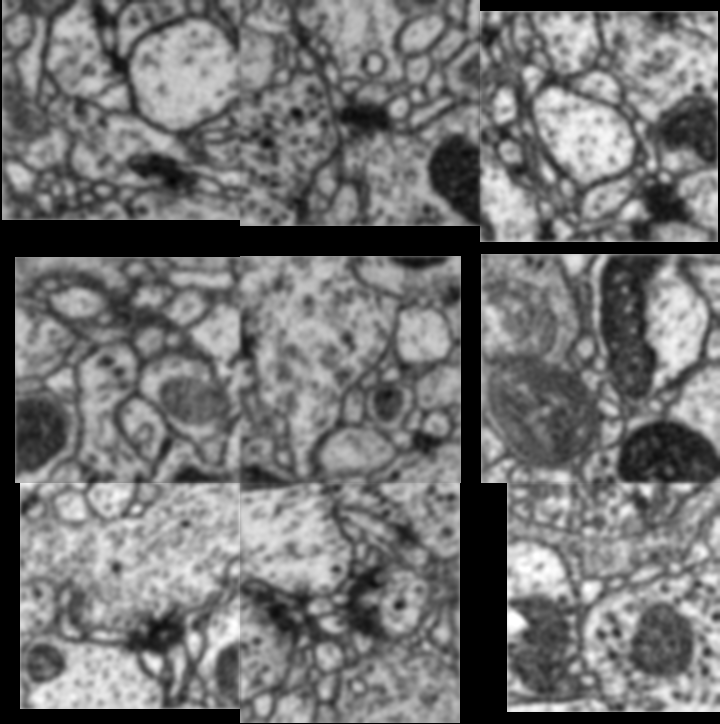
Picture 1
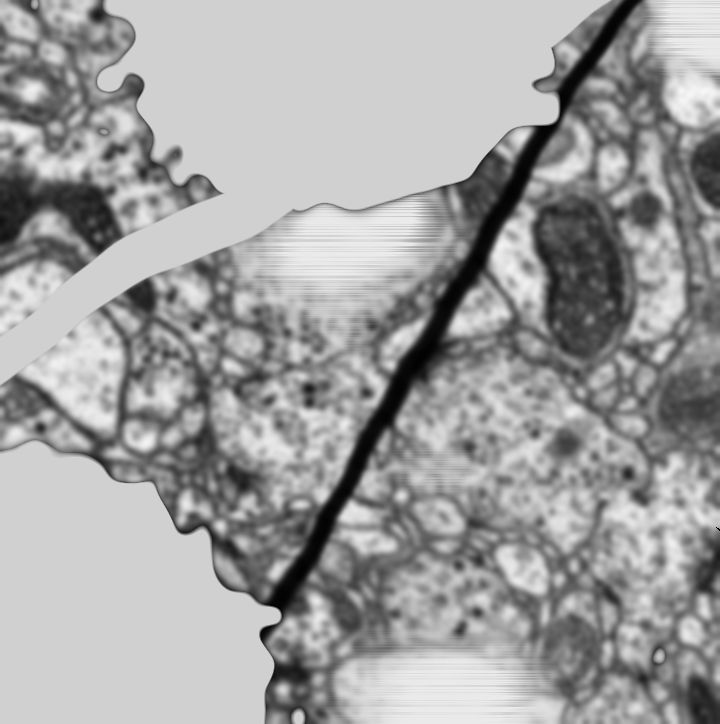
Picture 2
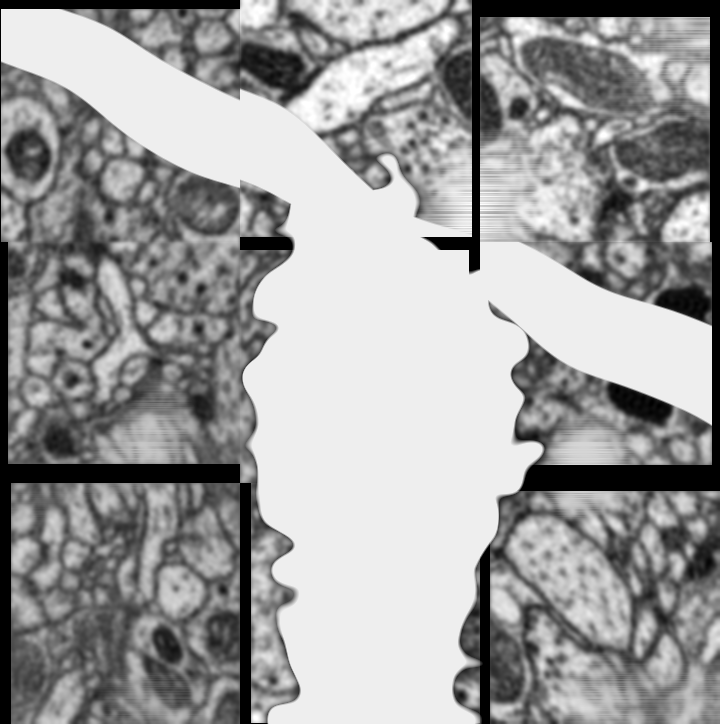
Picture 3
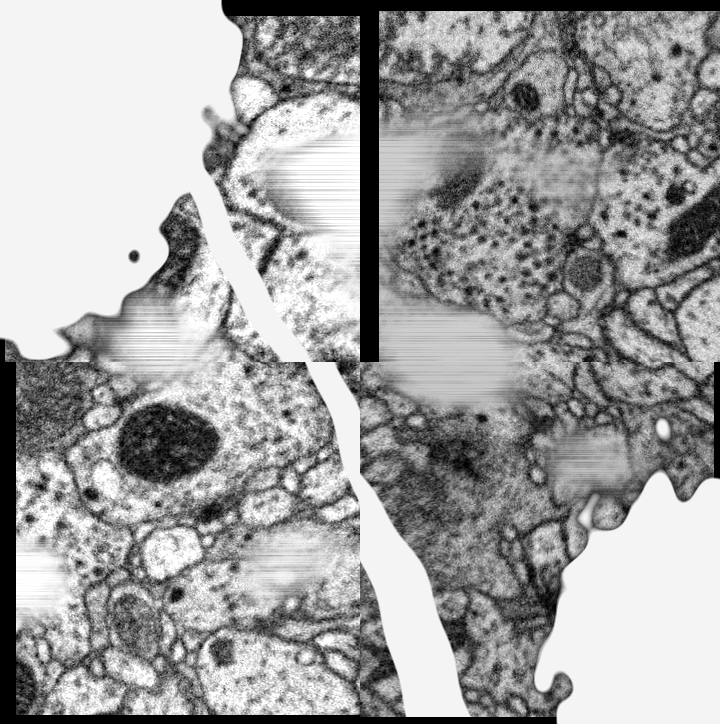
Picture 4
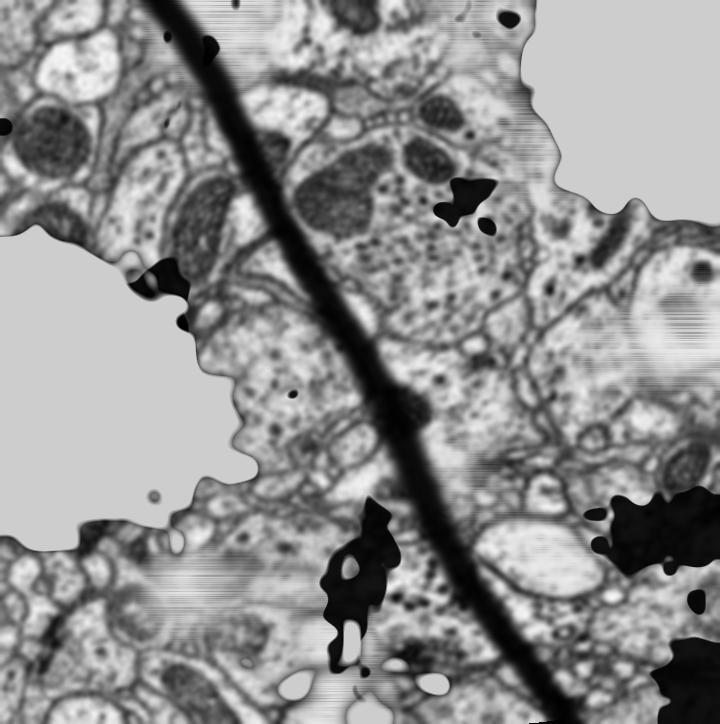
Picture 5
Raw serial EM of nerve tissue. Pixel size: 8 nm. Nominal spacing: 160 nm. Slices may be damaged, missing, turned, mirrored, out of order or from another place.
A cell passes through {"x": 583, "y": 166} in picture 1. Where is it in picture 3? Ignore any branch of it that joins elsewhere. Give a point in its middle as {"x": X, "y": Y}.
{"x": 575, "y": 578}

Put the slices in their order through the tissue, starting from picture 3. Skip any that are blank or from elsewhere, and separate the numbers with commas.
3, 5, 2, 4, 1

